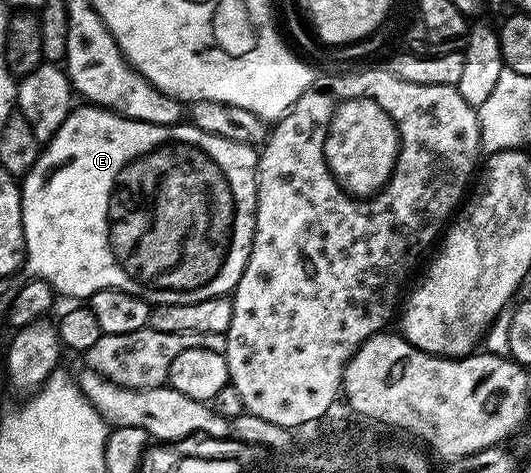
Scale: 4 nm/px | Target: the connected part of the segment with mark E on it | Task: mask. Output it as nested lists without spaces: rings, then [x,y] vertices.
[[[79,104],[72,109],[71,113],[65,116],[65,120],[61,124],[61,128],[57,128],[57,132],[45,143],[39,151],[39,158],[33,164],[33,168],[29,173],[24,174],[21,179],[21,220],[23,221],[23,249],[25,251],[25,270],[28,270],[32,279],[47,282],[51,285],[56,295],[63,296],[68,294],[71,298],[79,298],[75,300],[90,299],[92,294],[96,294],[98,290],[124,290],[133,296],[143,298],[150,302],[152,306],[160,306],[161,304],[197,304],[201,300],[209,300],[210,298],[222,298],[230,295],[235,289],[235,285],[241,280],[241,272],[245,272],[245,264],[249,260],[249,252],[251,251],[251,241],[255,235],[255,201],[257,200],[257,192],[259,191],[259,155],[256,147],[246,146],[240,142],[233,140],[225,140],[216,134],[205,132],[201,128],[190,124],[180,124],[178,126],[162,126],[161,124],[153,124],[152,122],[138,122],[132,118],[123,118],[114,110],[108,110],[94,104]]]

